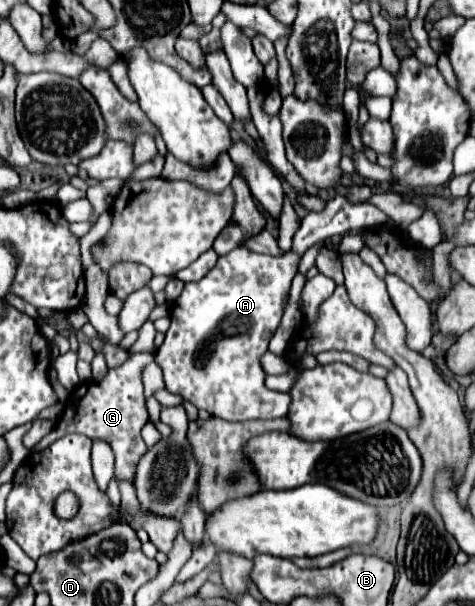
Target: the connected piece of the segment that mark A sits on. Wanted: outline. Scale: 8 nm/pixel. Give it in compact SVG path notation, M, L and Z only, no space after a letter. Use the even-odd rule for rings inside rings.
M342 194L328 200L322 212L308 212L302 218L302 226L294 236L292 250L284 252L280 256L264 256L250 252L248 248L236 248L226 256L220 256L216 266L200 280L200 282L188 282L184 286L184 292L174 302L170 318L172 324L166 332L164 344L156 352L156 364L164 372L166 390L174 394L182 394L188 402L192 402L196 408L210 412L216 418L236 422L236 420L274 420L284 418L286 410L290 406L290 394L286 392L274 392L264 386L264 370L260 364L262 354L268 350L268 342L274 336L282 314L284 304L290 292L292 278L298 272L298 262L304 256L304 252L318 240L326 240L328 236L346 232L346 230L362 230L362 228L386 228L392 226L392 218L386 216L382 210L370 204L350 204Z

